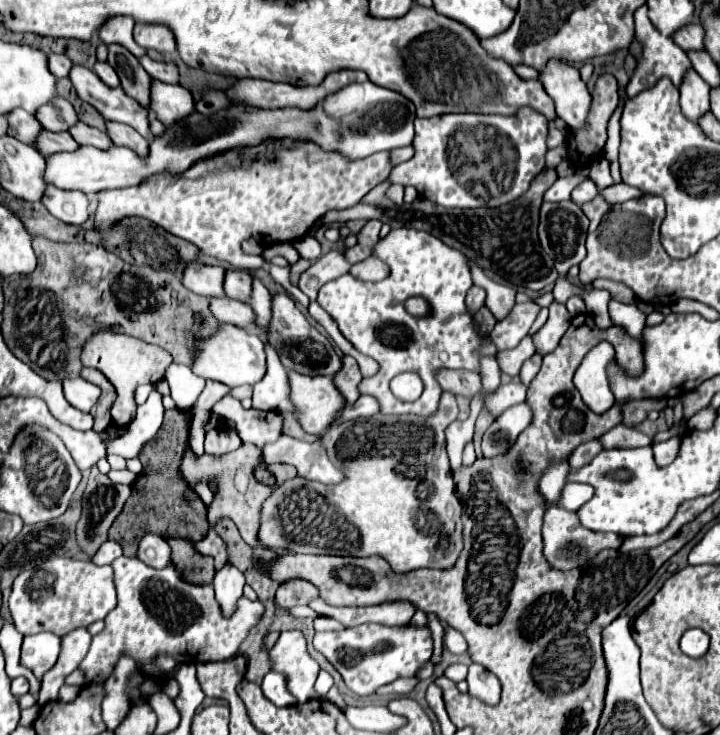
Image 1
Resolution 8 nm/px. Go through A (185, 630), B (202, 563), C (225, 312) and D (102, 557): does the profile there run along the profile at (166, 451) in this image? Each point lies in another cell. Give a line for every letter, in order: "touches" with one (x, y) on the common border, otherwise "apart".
A: touches (129, 556)
B: touches (180, 537)
C: apart
D: touches (118, 543)

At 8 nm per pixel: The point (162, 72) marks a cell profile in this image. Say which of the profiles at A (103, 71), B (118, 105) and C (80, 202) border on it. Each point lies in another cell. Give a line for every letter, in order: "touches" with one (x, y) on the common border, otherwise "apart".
A: apart
B: apart
C: apart

